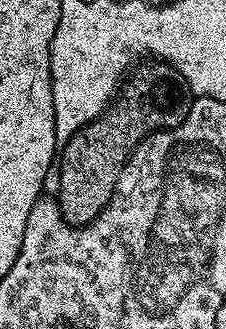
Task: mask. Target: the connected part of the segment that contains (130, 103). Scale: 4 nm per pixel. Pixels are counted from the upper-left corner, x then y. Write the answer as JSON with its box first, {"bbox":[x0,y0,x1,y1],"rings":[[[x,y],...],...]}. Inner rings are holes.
{"bbox":[56,59,195,225],"rings":[[[157,59],[149,63],[151,65],[139,64],[133,70],[134,78],[132,73],[105,111],[72,134],[68,144],[61,146],[60,160],[56,165],[56,200],[62,208],[63,219],[70,225],[92,223],[112,199],[120,171],[134,148],[159,129],[174,129],[190,114],[195,96],[184,78],[173,67]],[[166,81],[170,81],[170,85]]]}

